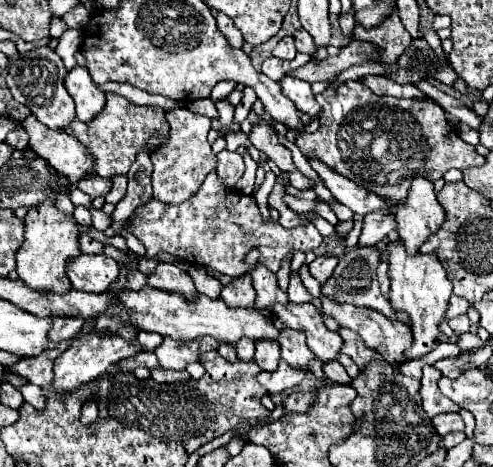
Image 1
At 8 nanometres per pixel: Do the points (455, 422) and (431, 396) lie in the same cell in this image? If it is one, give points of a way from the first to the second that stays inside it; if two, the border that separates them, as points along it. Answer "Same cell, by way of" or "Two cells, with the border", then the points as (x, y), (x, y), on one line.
Two cells, with the border (432, 419), (442, 414), (449, 414), (452, 412), (458, 413)

